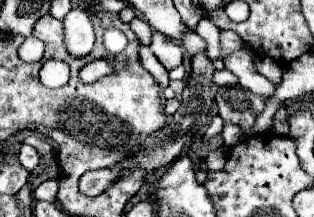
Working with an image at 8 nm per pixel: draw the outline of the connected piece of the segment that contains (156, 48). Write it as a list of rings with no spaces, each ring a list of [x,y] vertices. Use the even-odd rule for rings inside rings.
[[[159,32],[153,34],[153,42],[151,42],[149,48],[167,70],[173,70],[183,62],[183,48],[177,42],[173,42],[171,38],[165,38]]]

